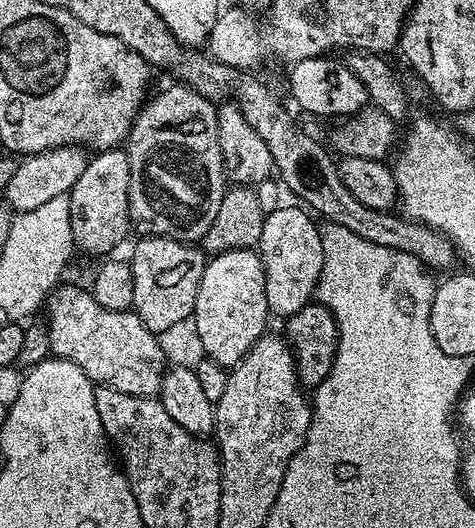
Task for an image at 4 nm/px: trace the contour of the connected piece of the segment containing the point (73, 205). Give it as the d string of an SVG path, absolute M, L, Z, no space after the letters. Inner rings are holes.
M126 149L98 151L88 161L85 172L81 172L81 180L73 184L69 197L69 214L76 247L87 254L110 255L114 251L111 249L121 245L127 233L133 230L129 216L129 160Z

